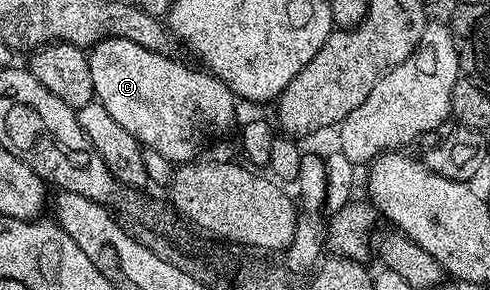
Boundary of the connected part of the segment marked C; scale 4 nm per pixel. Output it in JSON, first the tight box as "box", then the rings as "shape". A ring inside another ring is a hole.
{"box":[88,38,234,164],"shape":[[[123,38],[102,39],[89,51],[88,57],[96,101],[108,108],[108,116],[112,116],[120,128],[132,132],[143,147],[156,148],[156,152],[160,152],[160,156],[167,158],[171,164],[195,161],[199,157],[198,145],[202,142],[202,133],[211,130],[214,134],[222,134],[234,122],[234,93],[205,69],[193,70],[177,62],[177,57],[148,52],[148,48],[140,48],[140,44],[132,44],[132,40]]]}

